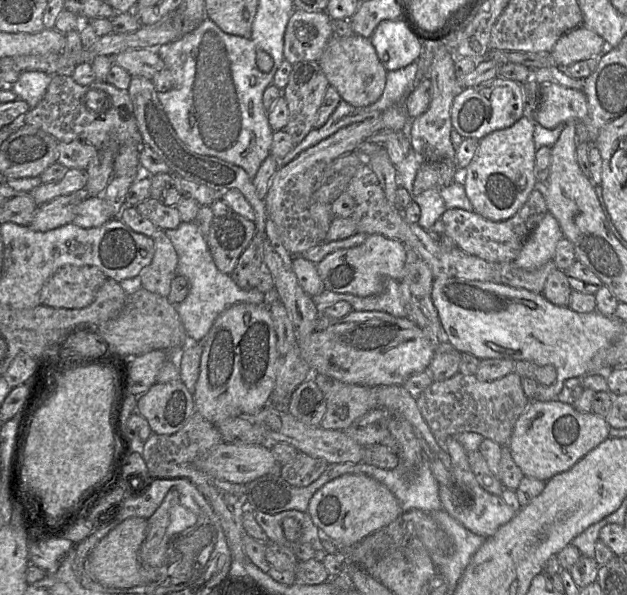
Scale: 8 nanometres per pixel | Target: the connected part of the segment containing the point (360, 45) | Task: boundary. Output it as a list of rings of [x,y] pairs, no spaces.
[[[357,34],[350,37],[333,36],[318,63],[329,85],[338,91],[342,100],[354,107],[364,107],[376,102],[384,91],[388,71],[379,60],[370,39]]]

